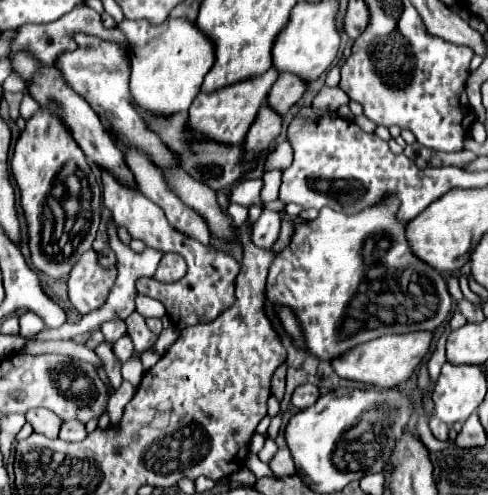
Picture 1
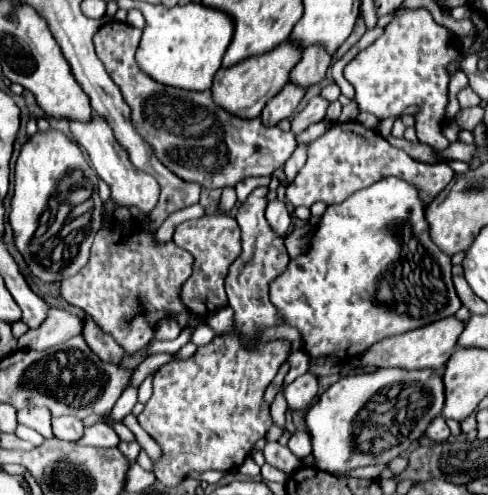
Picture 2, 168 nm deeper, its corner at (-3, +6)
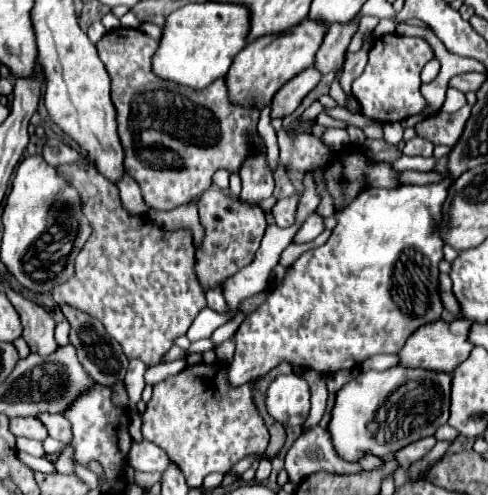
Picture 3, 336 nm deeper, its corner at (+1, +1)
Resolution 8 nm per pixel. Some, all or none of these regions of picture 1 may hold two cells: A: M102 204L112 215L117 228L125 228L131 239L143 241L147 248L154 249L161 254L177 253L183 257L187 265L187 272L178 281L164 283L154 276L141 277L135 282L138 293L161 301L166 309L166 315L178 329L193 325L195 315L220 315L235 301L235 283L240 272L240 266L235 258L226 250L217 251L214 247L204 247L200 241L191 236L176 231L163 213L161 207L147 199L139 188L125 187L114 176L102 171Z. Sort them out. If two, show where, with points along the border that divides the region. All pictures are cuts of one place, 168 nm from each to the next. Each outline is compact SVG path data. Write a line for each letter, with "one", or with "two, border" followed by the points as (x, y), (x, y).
A: one

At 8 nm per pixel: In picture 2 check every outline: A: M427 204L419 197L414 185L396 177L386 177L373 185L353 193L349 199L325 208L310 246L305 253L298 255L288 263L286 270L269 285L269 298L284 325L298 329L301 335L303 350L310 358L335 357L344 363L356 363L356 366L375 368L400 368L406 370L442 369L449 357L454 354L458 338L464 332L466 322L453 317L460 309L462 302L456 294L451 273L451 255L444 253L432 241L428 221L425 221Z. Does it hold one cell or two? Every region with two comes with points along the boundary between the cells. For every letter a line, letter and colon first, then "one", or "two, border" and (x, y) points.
A: two, border (452, 316), (446, 316), (401, 334), (379, 340), (367, 348), (355, 361)

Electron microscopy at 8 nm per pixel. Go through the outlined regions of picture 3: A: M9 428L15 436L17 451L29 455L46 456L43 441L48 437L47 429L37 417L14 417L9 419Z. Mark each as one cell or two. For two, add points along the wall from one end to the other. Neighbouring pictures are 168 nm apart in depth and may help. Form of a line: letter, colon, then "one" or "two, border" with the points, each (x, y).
A: two, border (15, 437), (24, 436), (38, 439), (42, 442)

